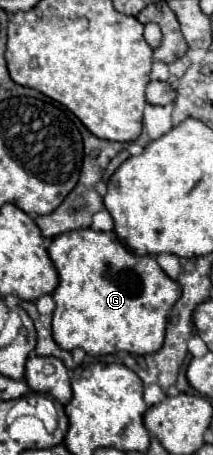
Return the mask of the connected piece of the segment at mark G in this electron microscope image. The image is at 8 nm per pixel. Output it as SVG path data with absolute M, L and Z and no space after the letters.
M94 229L68 231L54 237L48 255L60 277L60 283L52 293L56 301L52 331L54 341L62 349L72 351L76 347L82 347L88 355L108 355L114 351L150 355L162 347L166 319L172 305L180 297L180 285L160 269L154 255L136 255L134 251L128 251L112 231L104 233Z

